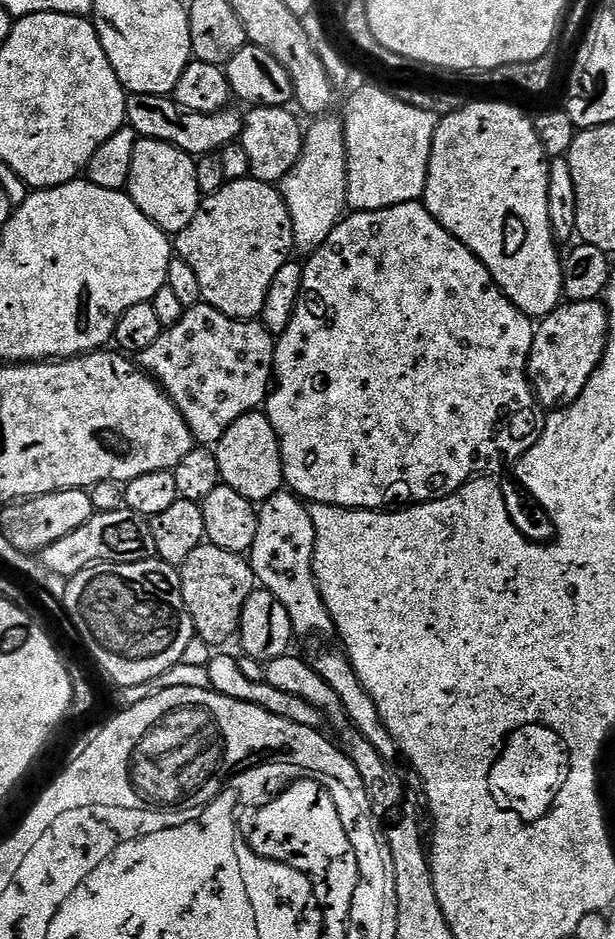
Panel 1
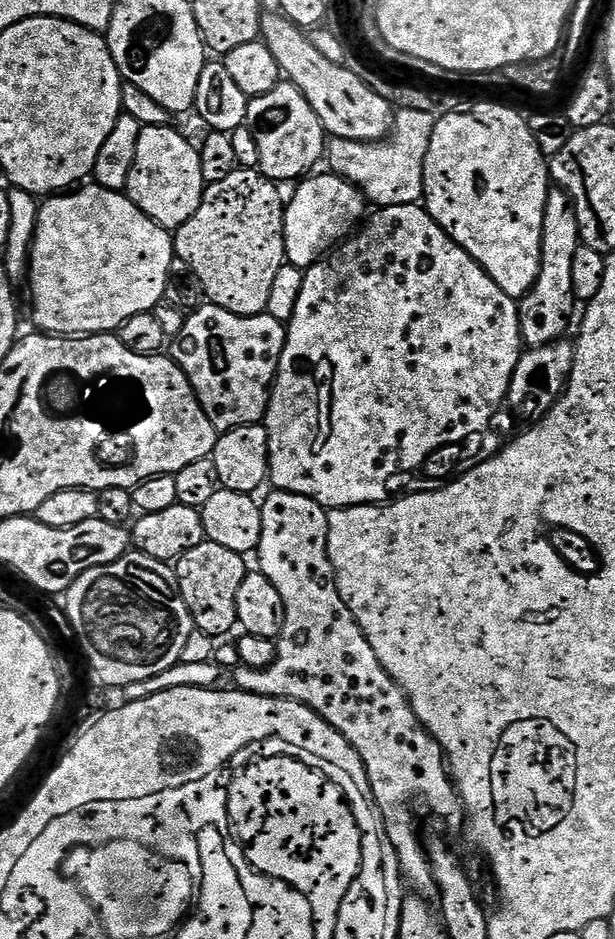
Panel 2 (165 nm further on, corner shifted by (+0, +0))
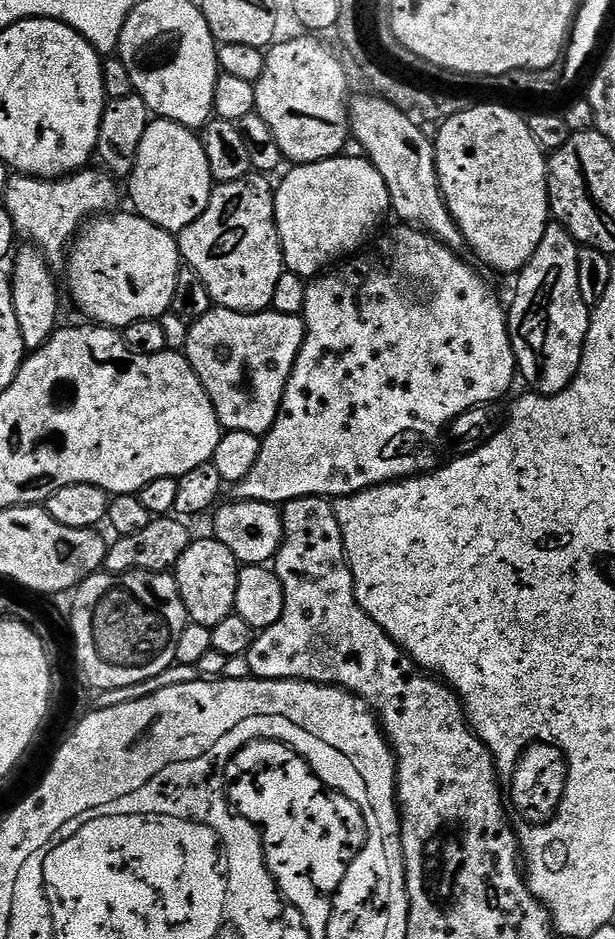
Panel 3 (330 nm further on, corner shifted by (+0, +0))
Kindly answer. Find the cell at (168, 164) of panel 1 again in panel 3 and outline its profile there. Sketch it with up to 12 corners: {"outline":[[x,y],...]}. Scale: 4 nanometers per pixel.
{"outline":[[153,119],[126,184],[135,215],[180,233],[214,181],[203,139]]}

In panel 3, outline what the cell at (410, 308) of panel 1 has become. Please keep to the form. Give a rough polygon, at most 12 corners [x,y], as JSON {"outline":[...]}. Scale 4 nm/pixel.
{"outline":[[427,232],[308,284],[236,500],[339,498],[517,379]]}

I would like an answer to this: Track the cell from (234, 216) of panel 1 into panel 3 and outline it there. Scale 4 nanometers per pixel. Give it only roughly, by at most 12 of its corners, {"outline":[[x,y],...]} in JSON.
{"outline":[[264,174],[178,233],[213,305],[271,309],[286,269]]}

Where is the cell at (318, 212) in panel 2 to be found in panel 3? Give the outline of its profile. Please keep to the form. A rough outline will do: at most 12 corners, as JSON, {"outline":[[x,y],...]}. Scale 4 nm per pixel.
{"outline":[[363,155],[275,185],[287,271],[319,277],[389,213]]}

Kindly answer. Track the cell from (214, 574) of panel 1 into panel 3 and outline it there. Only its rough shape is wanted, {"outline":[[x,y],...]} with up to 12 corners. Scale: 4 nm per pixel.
{"outline":[[193,539],[174,569],[191,623],[234,615],[240,561]]}

